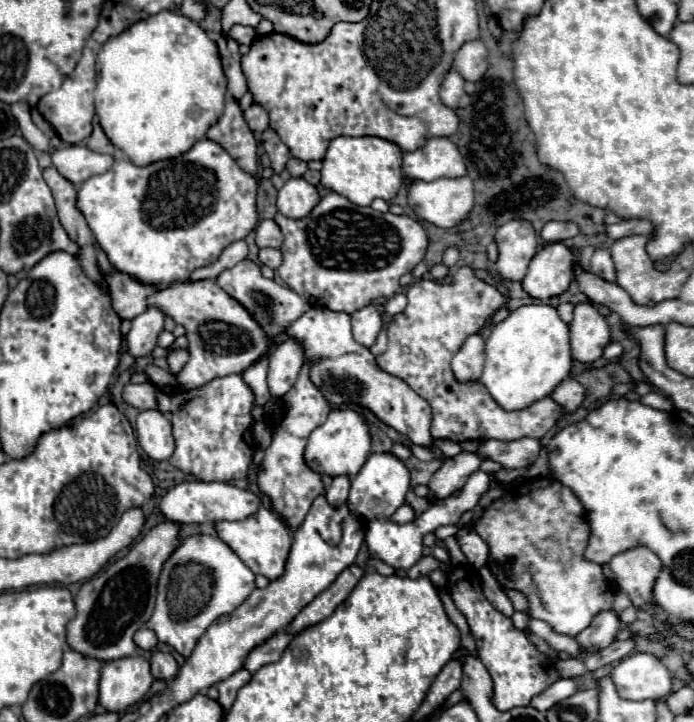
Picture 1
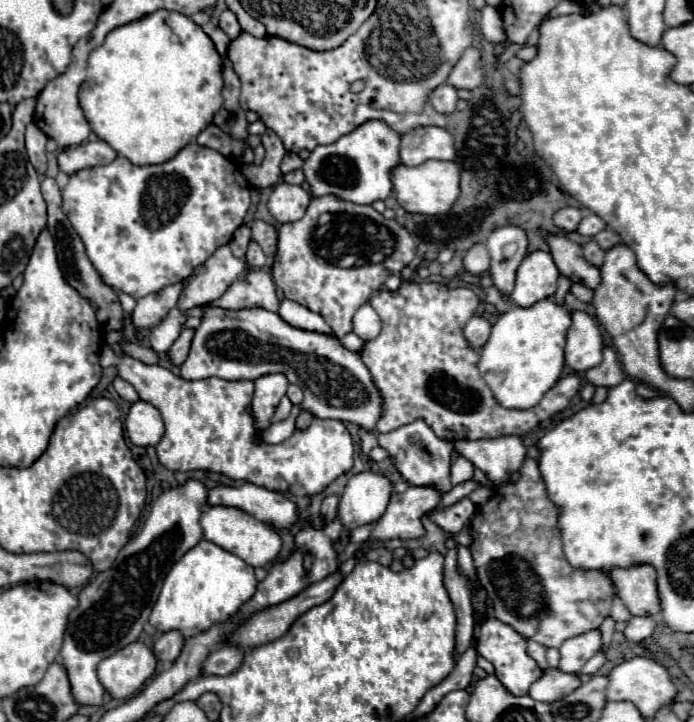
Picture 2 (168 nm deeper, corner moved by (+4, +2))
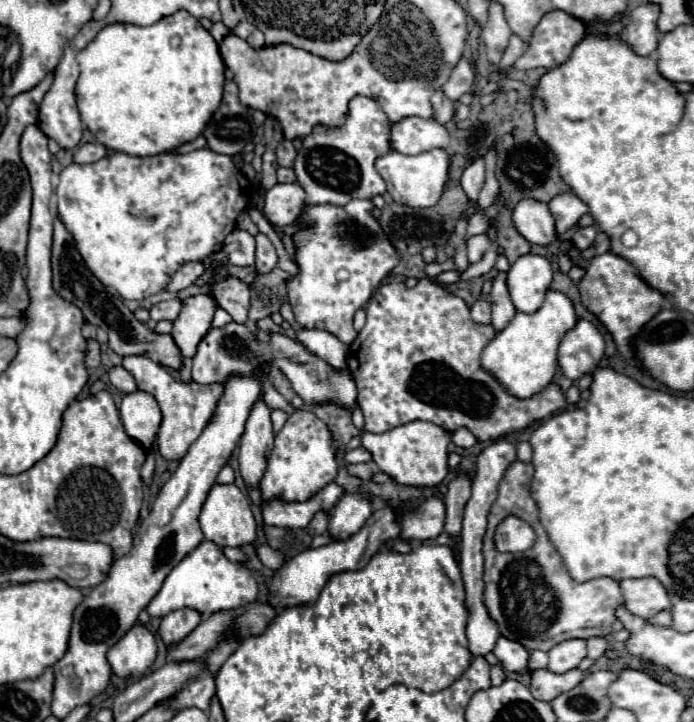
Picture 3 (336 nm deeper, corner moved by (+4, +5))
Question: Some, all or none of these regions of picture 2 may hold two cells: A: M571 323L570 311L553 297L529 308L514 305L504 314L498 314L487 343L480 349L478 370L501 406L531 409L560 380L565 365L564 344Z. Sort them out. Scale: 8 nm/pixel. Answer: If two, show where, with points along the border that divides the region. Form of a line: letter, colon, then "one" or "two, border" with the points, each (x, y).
A: one

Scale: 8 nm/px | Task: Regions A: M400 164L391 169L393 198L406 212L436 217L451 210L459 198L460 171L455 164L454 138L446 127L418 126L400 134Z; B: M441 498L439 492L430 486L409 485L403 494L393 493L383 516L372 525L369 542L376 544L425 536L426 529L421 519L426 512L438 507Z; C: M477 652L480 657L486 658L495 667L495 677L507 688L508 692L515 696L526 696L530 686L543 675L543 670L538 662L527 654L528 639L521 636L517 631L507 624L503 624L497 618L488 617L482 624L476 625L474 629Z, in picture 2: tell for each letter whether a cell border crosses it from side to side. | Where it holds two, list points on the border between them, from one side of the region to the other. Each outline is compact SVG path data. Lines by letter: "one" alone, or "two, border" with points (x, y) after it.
A: two, border (453, 161), (432, 158), (416, 165), (400, 163)
B: one
C: one

